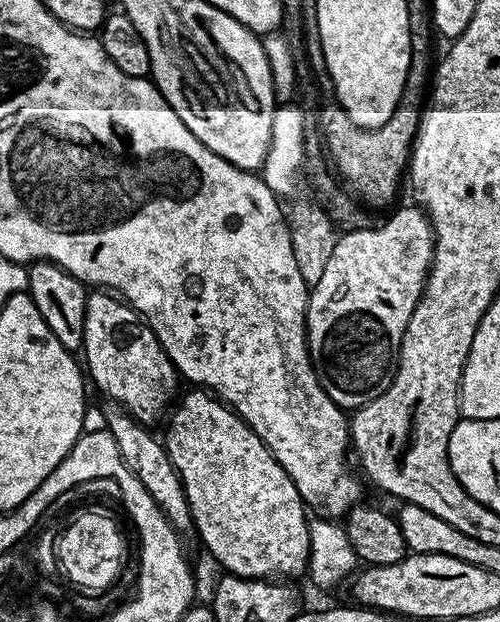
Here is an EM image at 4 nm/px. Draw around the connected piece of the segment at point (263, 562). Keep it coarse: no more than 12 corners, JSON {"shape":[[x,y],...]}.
{"shape":[[201,387],[164,444],[227,574],[302,577],[310,521],[260,435]]}

